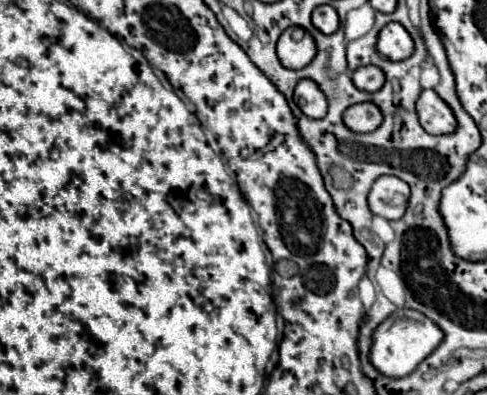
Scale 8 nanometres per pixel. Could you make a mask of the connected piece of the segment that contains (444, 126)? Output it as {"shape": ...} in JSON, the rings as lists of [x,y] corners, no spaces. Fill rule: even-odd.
{"shape":[[[423,90],[415,106],[419,122],[429,134],[451,134],[455,130],[457,120],[451,108],[433,90]]]}

